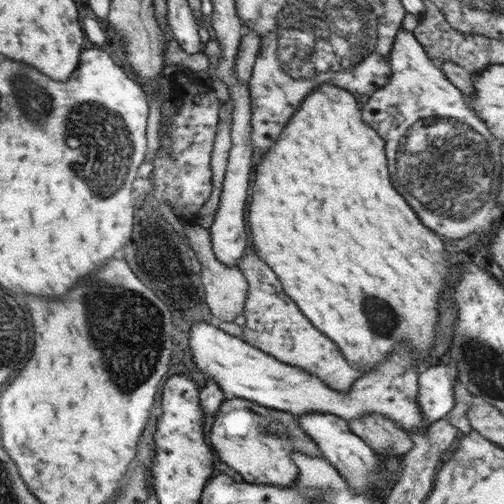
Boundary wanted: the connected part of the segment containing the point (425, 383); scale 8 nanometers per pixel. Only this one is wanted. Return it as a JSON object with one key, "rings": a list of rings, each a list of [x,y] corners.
{"rings":[[[454,362],[429,368],[419,375],[419,401],[421,415],[426,422],[444,419],[454,409],[454,385],[458,371]]]}

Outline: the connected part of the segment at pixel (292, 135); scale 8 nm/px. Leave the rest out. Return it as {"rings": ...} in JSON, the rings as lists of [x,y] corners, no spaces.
{"rings":[[[322,83],[303,98],[300,106],[294,111],[294,114],[282,129],[276,144],[262,155],[262,159],[257,165],[252,202],[248,206],[248,226],[250,226],[250,234],[252,234],[253,248],[260,260],[277,274],[284,292],[322,334],[325,334],[327,338],[330,338],[330,341],[337,344],[348,364],[356,366],[356,370],[366,374],[372,373],[376,366],[380,366],[382,361],[390,356],[390,352],[394,352],[392,348],[402,340],[408,342],[414,352],[418,352],[418,356],[416,356],[418,362],[430,358],[428,352],[431,352],[436,345],[434,330],[436,330],[436,322],[438,322],[436,320],[438,318],[438,308],[434,308],[434,306],[438,306],[440,292],[450,282],[450,274],[452,274],[450,268],[452,268],[452,265],[447,262],[450,254],[446,254],[444,243],[438,237],[438,234],[424,226],[415,210],[406,202],[406,199],[397,190],[394,190],[387,167],[385,143],[377,132],[364,122],[358,105],[356,96],[332,83]]]}

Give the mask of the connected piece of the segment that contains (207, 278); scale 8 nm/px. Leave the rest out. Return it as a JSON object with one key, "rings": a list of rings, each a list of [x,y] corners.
{"rings":[[[181,212],[181,214],[176,214],[176,216],[178,216],[180,222],[185,226],[186,236],[188,236],[191,247],[196,252],[202,267],[200,275],[204,287],[204,301],[208,304],[208,308],[210,308],[215,321],[234,322],[237,316],[243,314],[243,306],[247,299],[249,282],[236,265],[224,266],[215,257],[211,245],[209,229],[197,223],[194,214]]]}

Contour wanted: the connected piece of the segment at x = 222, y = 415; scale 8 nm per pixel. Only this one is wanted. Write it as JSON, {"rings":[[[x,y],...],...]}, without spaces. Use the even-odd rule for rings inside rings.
{"rings":[[[233,398],[220,404],[210,430],[210,446],[248,483],[260,484],[260,462],[292,462],[291,452],[322,455],[317,444],[300,428],[298,415],[270,409],[250,400]]]}

